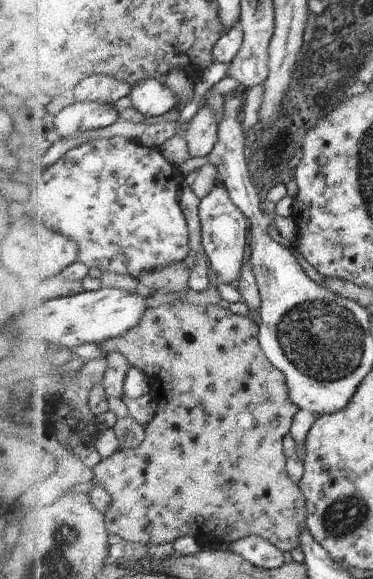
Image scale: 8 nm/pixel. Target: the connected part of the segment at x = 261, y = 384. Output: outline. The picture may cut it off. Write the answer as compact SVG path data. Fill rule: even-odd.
M186 300L175 301L150 308L141 322L127 334L109 338L99 344L105 355L119 351L130 358L130 363L142 368L152 382L151 395L158 403L154 419L147 424L146 442L139 448L125 450L121 448L115 456L102 461L95 466L95 478L111 494L112 507L105 512L105 520L109 524L109 532L119 535L126 542L152 544L176 543L187 535L197 536L201 542L221 540L232 544L246 536L259 535L276 544L282 552L293 550L300 546L300 534L306 528L306 500L300 488L297 488L291 478L285 474L285 455L283 439L290 431L293 417L298 411L297 406L289 400L289 391L285 377L280 368L268 357L260 341L260 325L253 319L235 314L229 308L219 305L201 305L189 303Z

